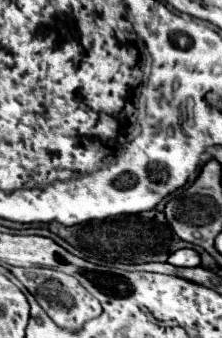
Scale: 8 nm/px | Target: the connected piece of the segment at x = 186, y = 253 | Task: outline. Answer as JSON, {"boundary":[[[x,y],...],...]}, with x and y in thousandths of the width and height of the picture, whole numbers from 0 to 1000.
{"boundary":[[[820,734],[820,740],[793,740],[757,763],[757,775],[784,787],[901,787],[901,751],[865,734]]]}

